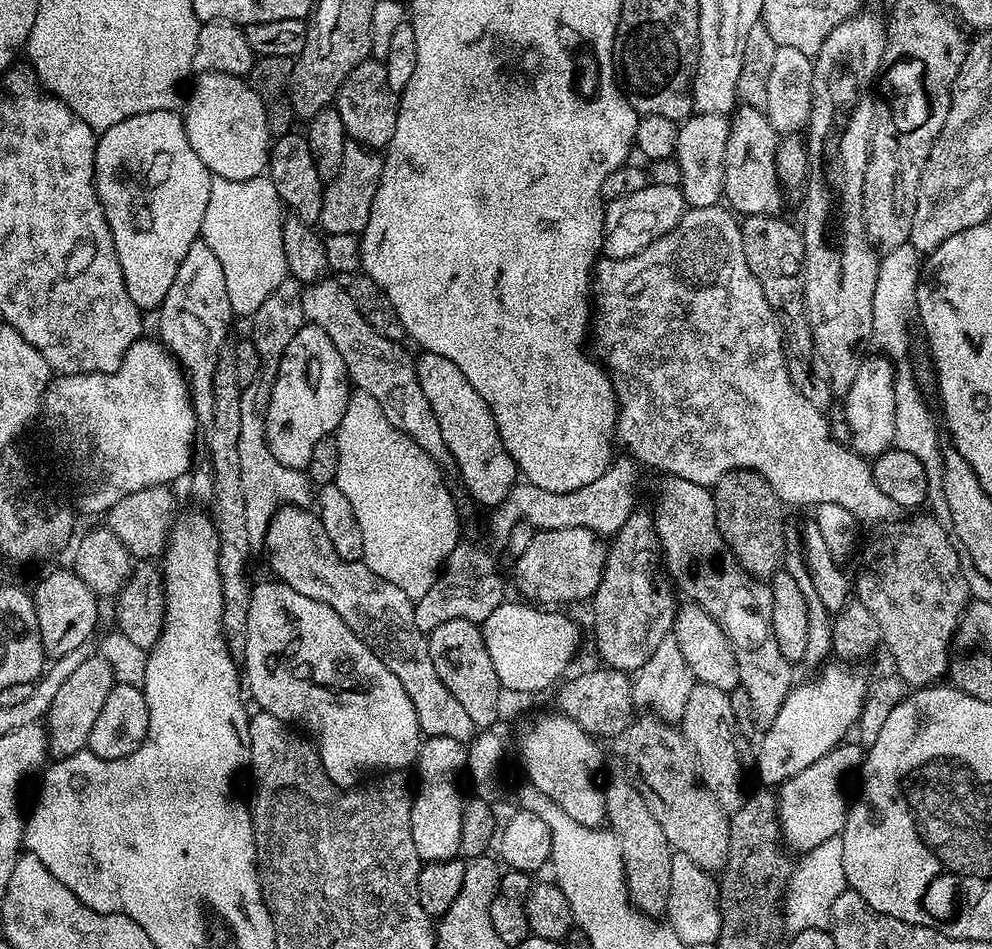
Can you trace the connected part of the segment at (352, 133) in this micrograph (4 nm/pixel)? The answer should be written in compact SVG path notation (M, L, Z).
M371 58L350 70L334 101L334 106L342 118L342 126L348 131L349 137L355 143L373 150L387 149L390 138L394 138L399 105L399 95L390 90L390 82L386 82L386 66Z

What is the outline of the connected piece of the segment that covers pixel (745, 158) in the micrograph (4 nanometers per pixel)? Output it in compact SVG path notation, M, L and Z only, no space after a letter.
M740 104L731 113L726 138L726 158L724 159L724 196L741 200L742 203L756 204L758 210L767 216L780 216L784 208L786 189L780 182L776 165L778 133L770 122L767 112L749 104Z

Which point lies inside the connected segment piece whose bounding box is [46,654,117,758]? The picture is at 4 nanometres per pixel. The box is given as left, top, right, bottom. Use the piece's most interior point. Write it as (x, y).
(71, 716)

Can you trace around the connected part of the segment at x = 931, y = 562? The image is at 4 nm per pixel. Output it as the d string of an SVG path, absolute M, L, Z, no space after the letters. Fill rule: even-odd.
M920 514L909 515L912 516L909 520L897 518L875 525L871 529L872 537L864 548L864 557L860 560L856 576L854 572L855 599L866 606L870 614L874 614L883 647L888 647L888 652L896 663L895 674L913 689L932 686L945 679L952 636L956 633L960 615L970 603L968 580L960 569L962 556L949 529L942 527L931 514L916 515Z

